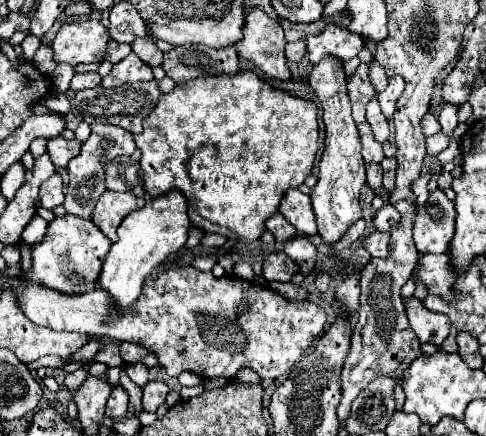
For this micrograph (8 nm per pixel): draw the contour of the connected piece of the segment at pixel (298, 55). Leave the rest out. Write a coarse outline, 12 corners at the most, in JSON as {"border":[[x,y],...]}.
{"border":[[306,41],[286,43],[284,53],[292,63],[306,55]]}

